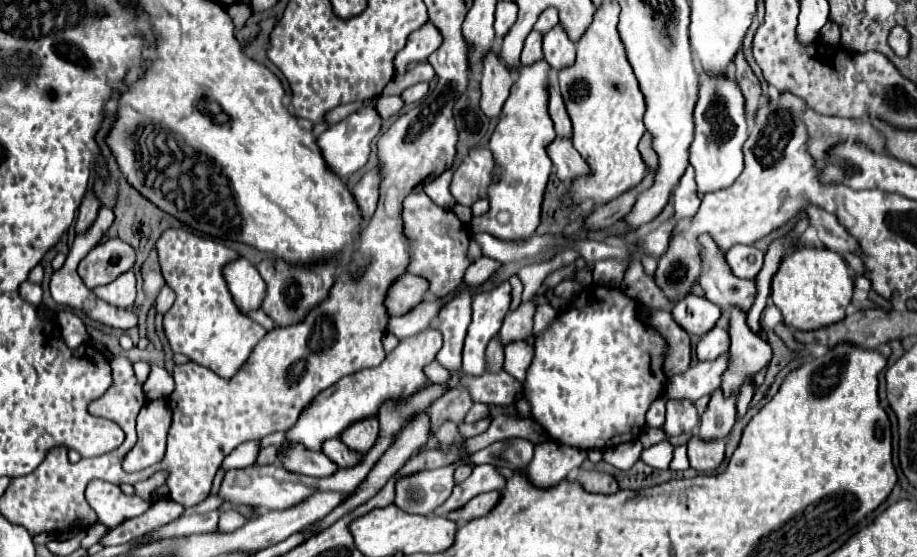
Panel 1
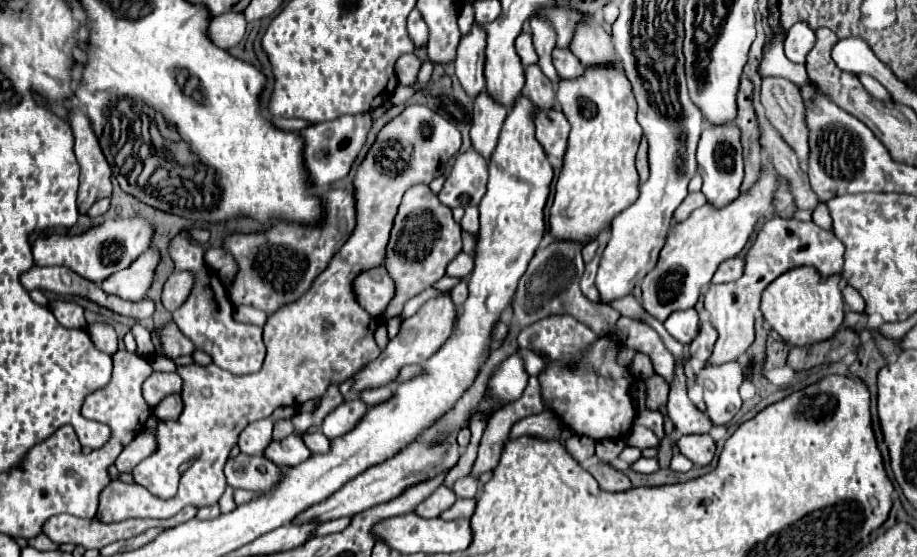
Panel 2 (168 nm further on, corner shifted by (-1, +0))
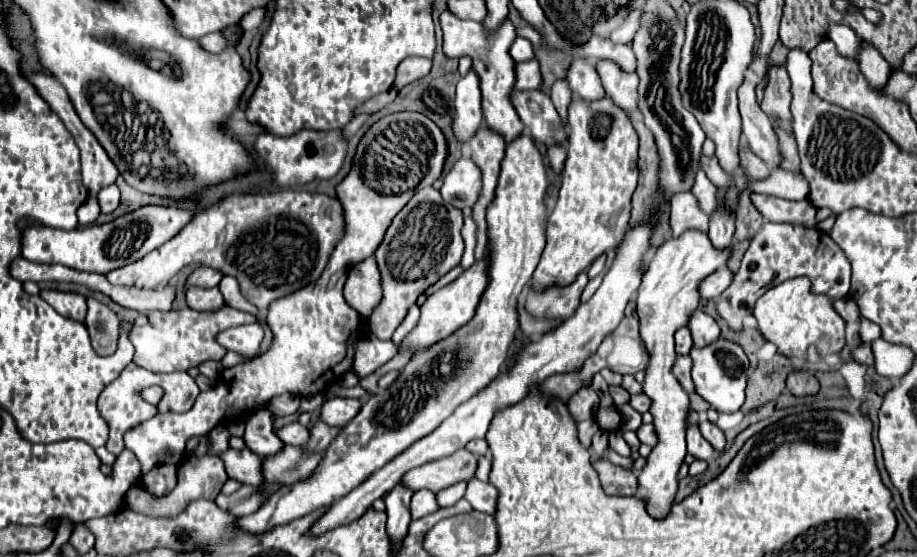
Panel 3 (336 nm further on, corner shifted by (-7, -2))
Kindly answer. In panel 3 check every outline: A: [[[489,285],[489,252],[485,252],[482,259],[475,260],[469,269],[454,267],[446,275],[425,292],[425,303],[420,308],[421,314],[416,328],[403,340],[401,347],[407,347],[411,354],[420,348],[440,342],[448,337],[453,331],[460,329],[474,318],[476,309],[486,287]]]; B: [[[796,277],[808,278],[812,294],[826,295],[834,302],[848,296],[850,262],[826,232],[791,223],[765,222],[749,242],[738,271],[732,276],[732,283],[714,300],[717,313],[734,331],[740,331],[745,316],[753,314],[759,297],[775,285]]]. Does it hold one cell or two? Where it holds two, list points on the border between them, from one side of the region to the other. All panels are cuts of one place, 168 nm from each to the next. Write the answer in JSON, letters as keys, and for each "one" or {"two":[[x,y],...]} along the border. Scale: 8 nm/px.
{"A":{"two":[[464,269],[448,284],[435,290],[425,298]]},"B":"one"}

